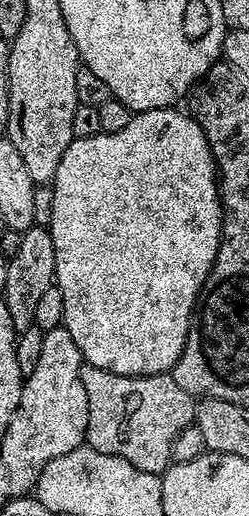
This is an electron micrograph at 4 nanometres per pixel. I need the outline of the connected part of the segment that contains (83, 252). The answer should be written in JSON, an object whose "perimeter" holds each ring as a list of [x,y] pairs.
{"perimeter":[[[177,107],[157,108],[131,115],[127,126],[116,133],[99,132],[92,138],[75,138],[64,150],[60,166],[52,181],[54,197],[50,203],[50,223],[52,242],[56,246],[56,270],[54,278],[64,294],[64,318],[62,324],[72,334],[85,363],[100,370],[108,370],[121,376],[160,376],[169,373],[184,350],[190,321],[194,319],[194,310],[198,295],[202,293],[204,282],[216,262],[218,247],[222,241],[222,197],[220,184],[216,179],[214,156],[206,141],[204,130],[185,111],[177,112]]]}

